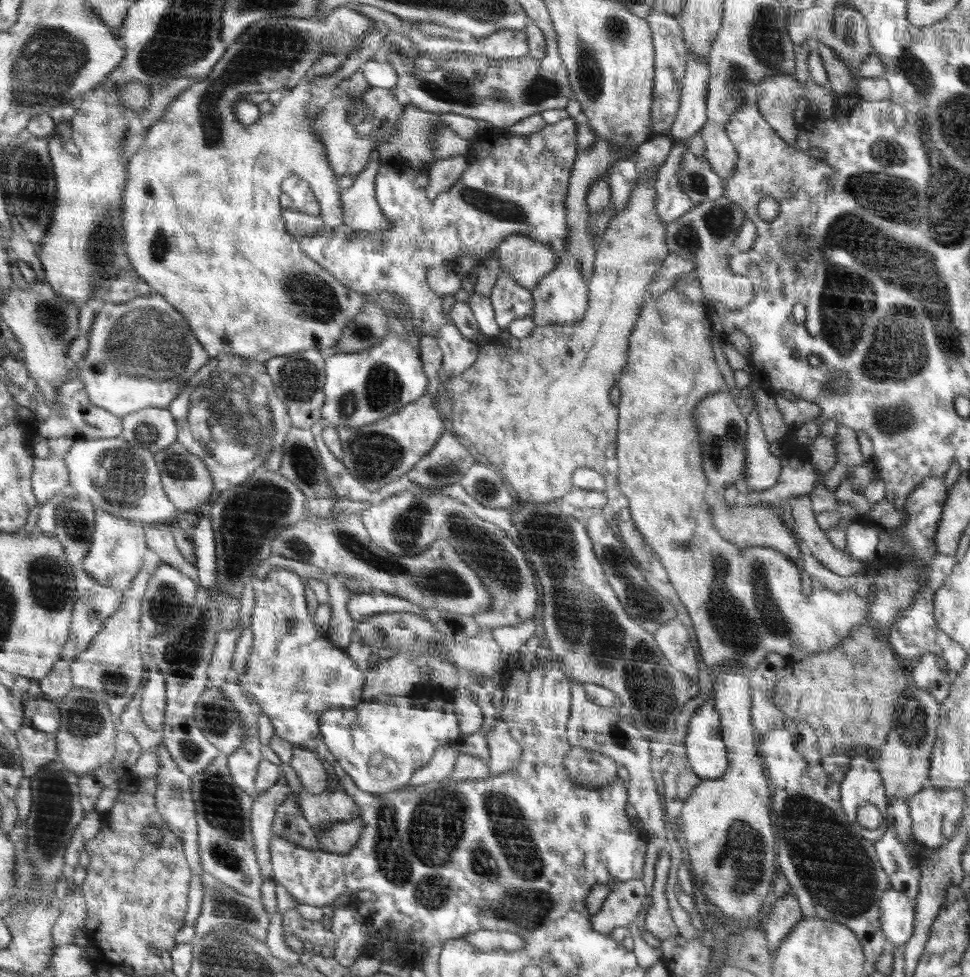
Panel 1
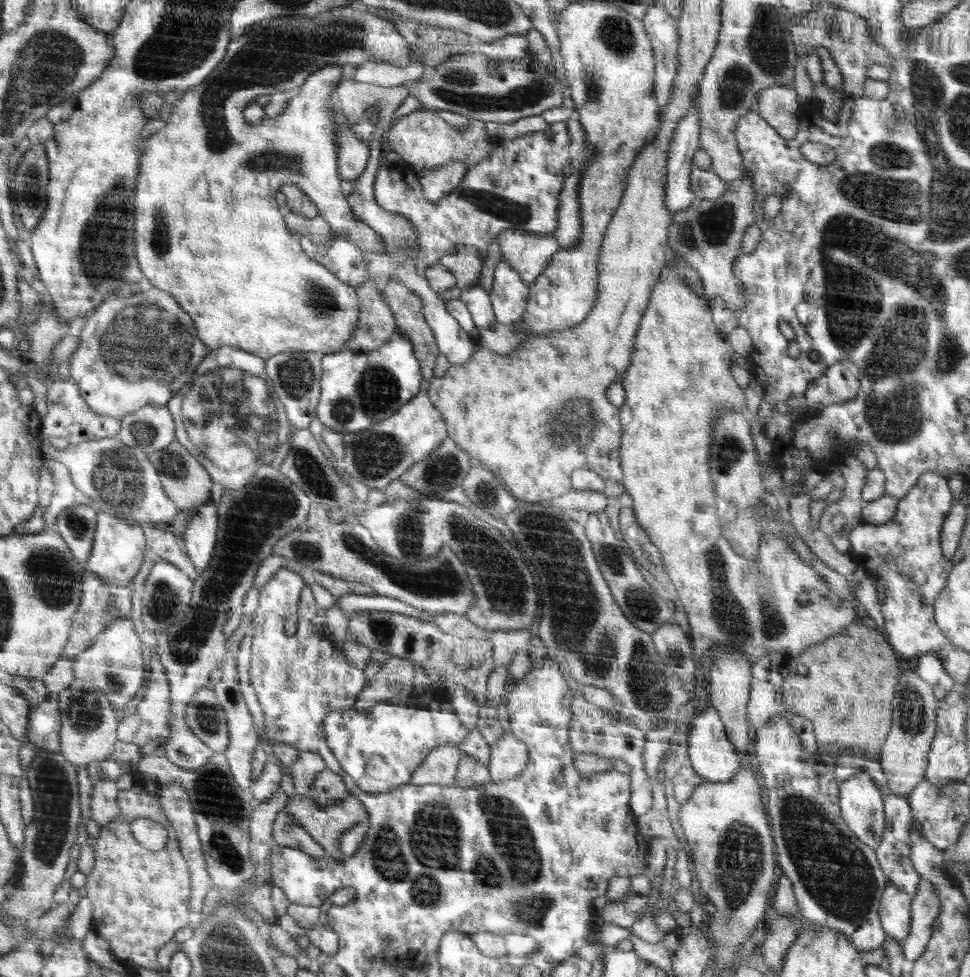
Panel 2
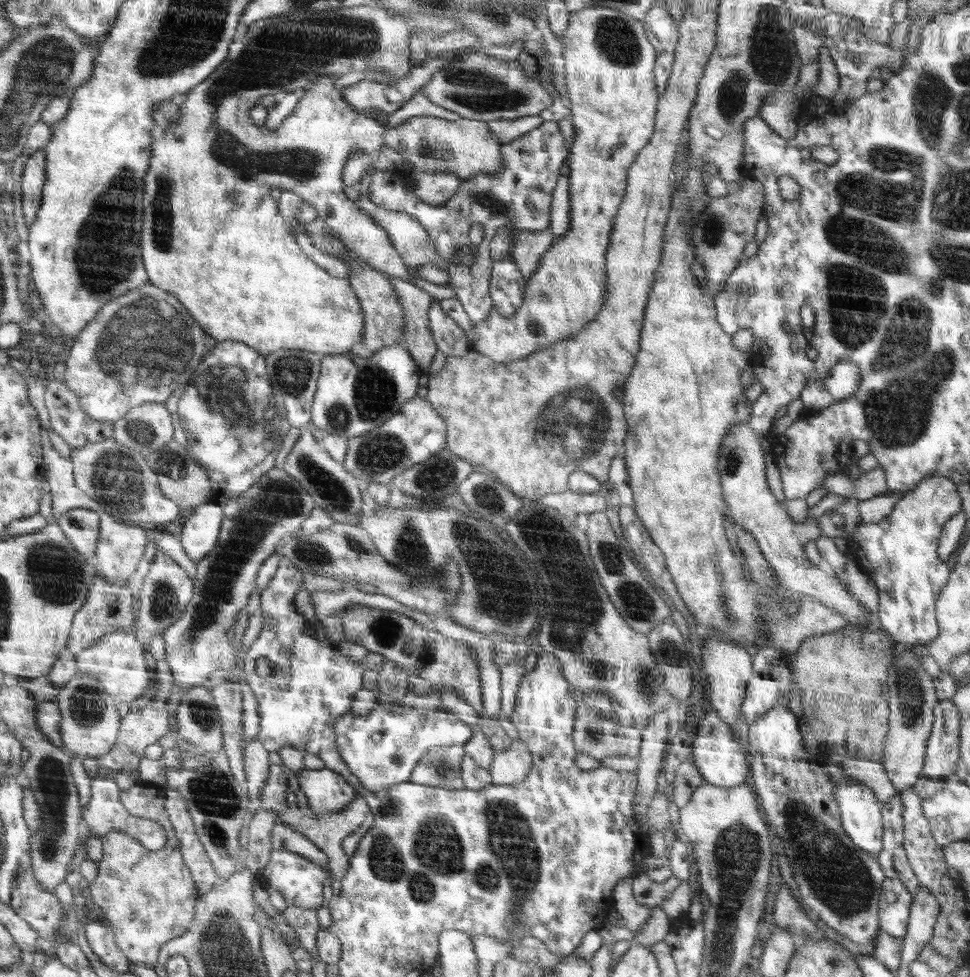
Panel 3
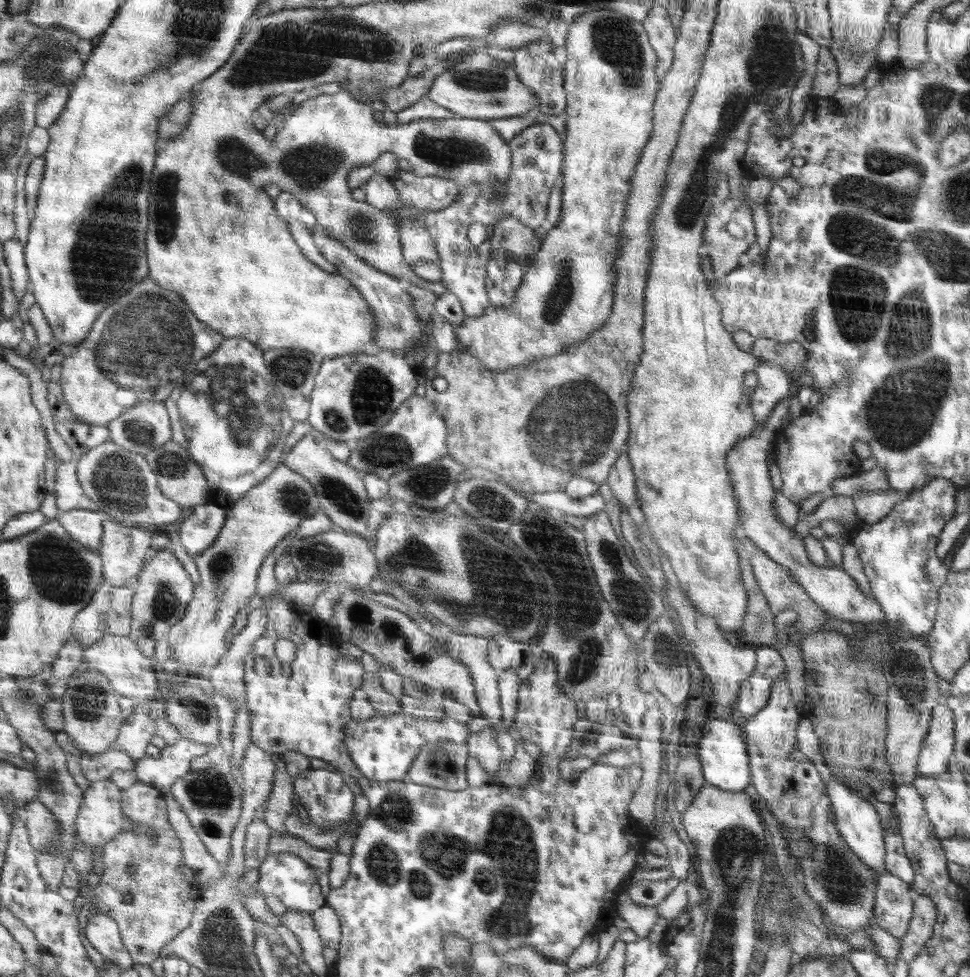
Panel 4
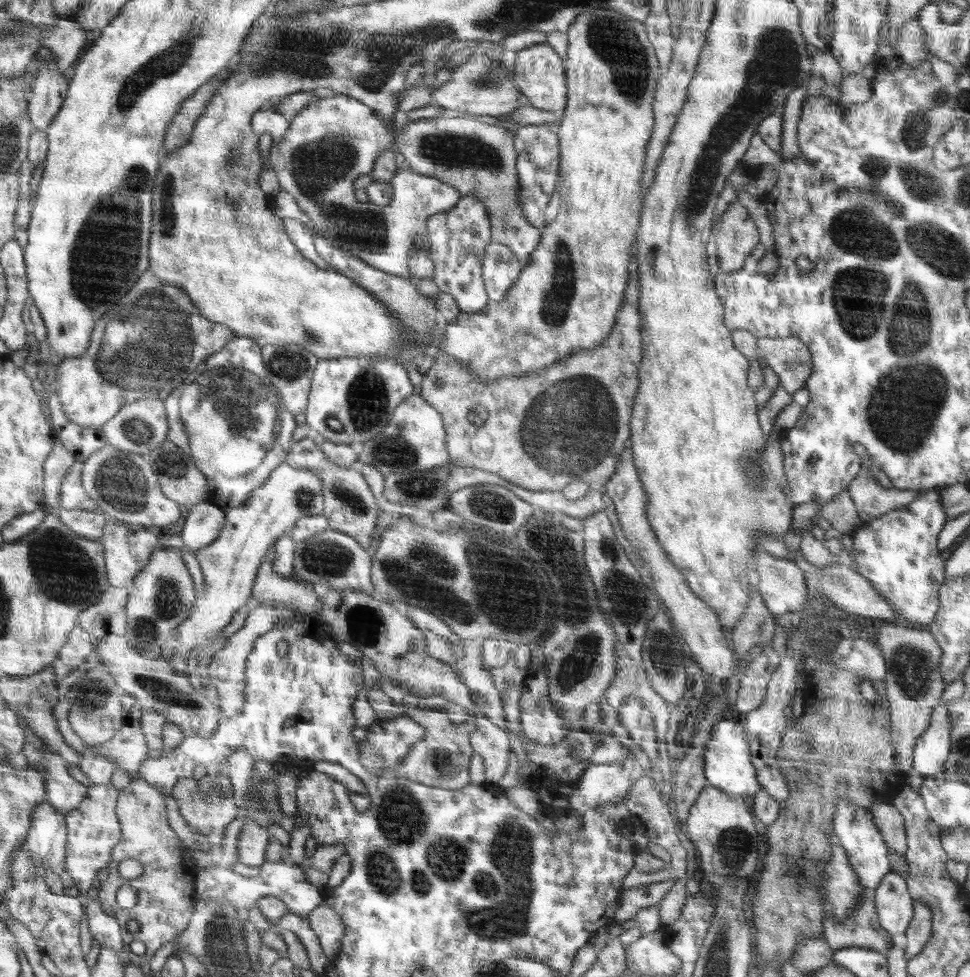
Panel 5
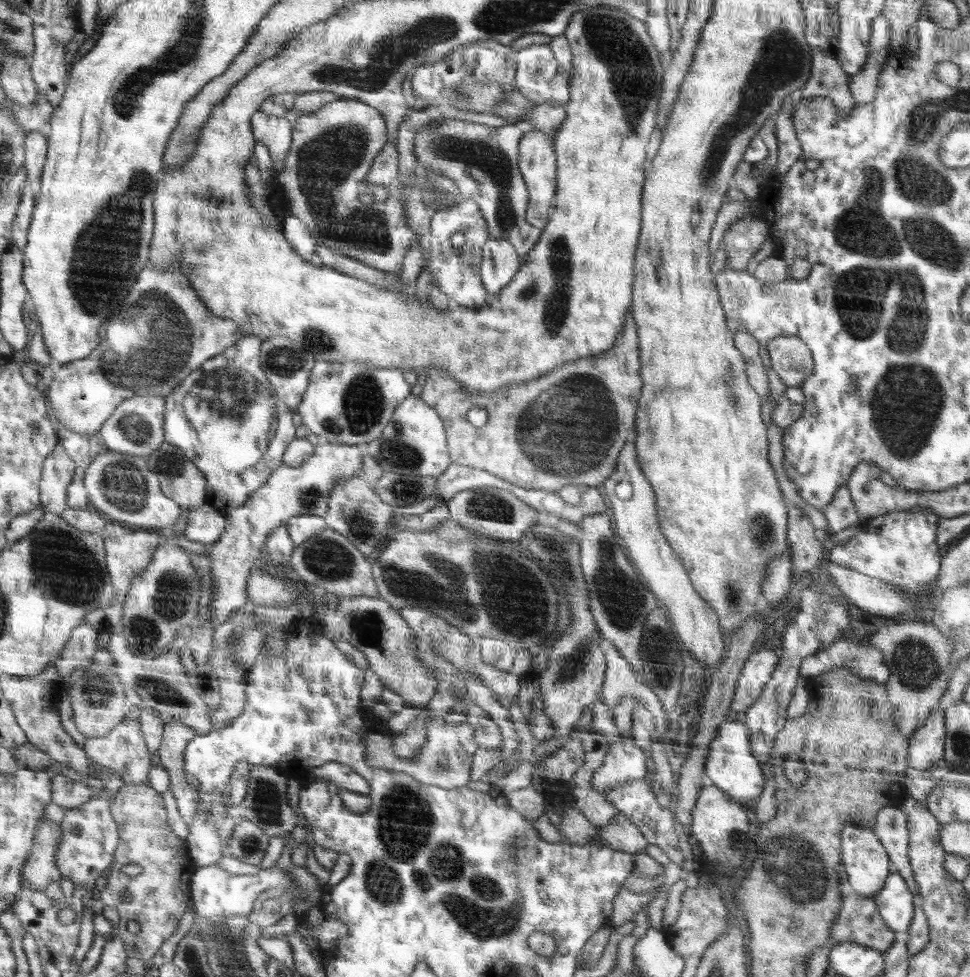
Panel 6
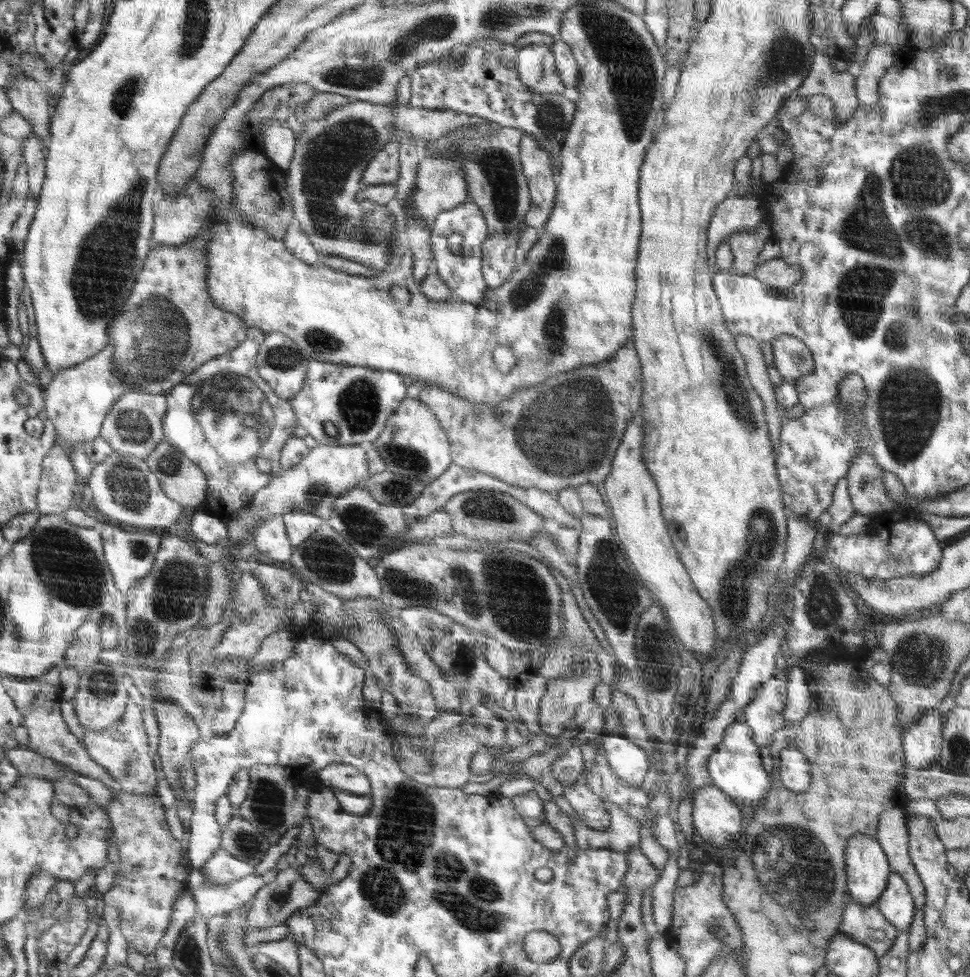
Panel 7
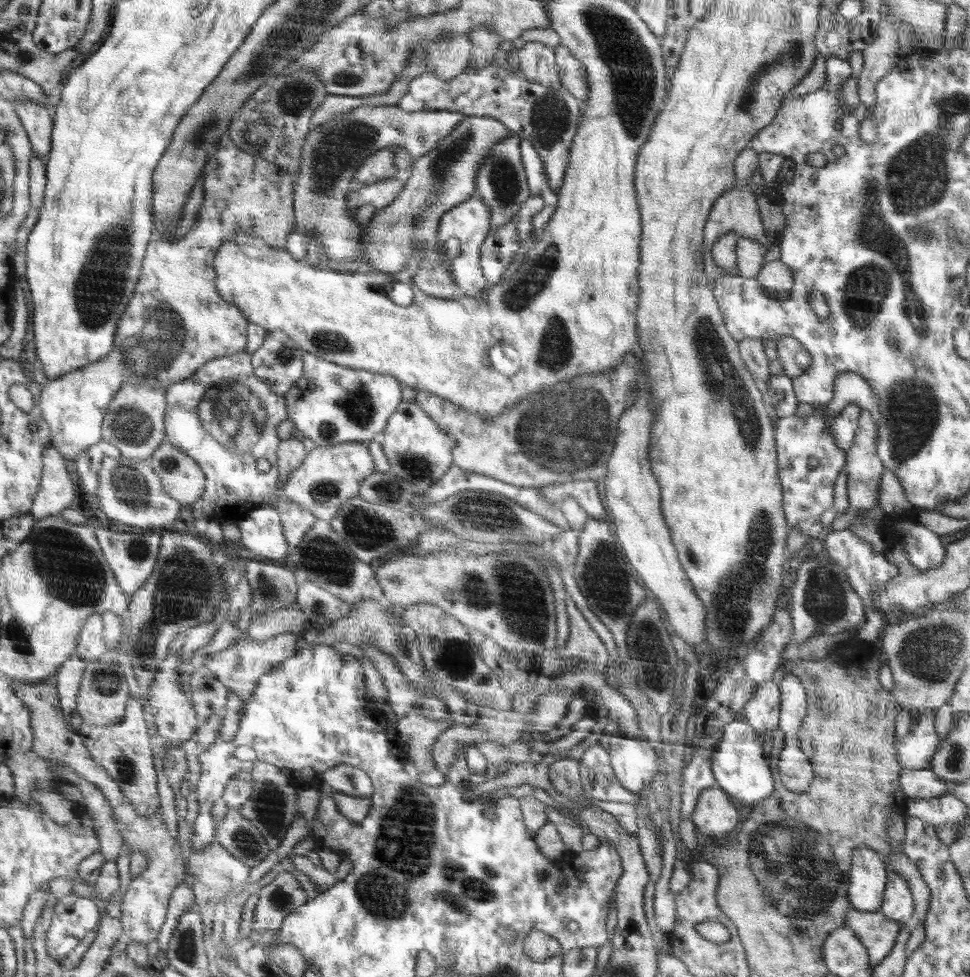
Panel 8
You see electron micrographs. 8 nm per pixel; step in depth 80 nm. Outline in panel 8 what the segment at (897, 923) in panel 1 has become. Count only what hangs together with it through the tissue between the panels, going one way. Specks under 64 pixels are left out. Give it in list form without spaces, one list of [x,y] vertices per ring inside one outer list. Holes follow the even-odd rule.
[[[888,872],[886,890],[879,910],[900,927],[914,917],[914,900],[907,882],[898,874]]]

